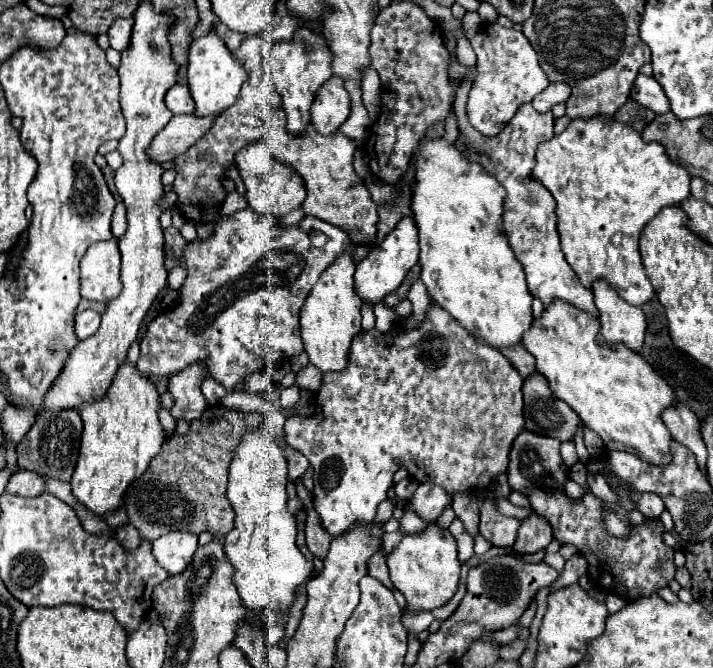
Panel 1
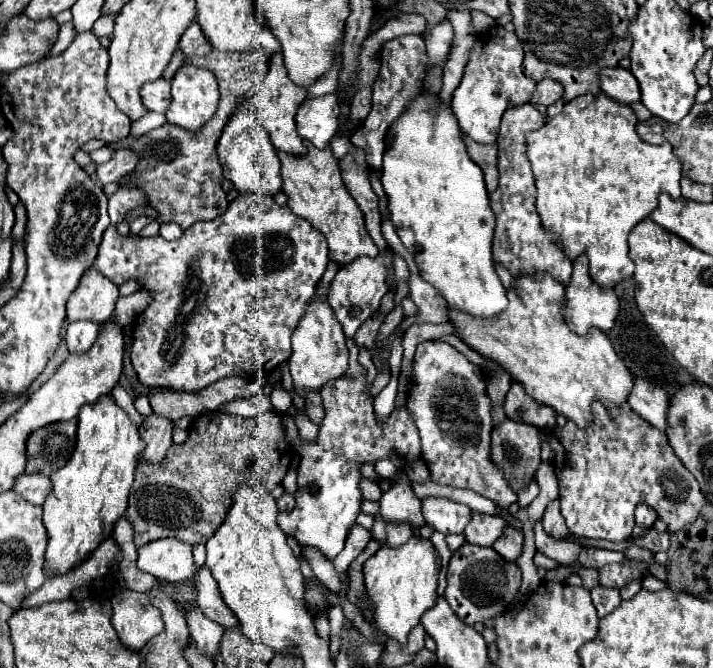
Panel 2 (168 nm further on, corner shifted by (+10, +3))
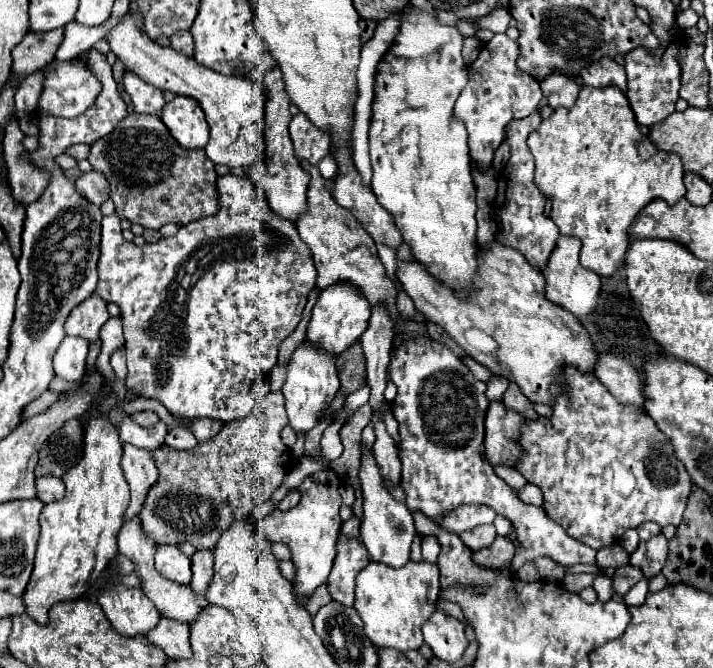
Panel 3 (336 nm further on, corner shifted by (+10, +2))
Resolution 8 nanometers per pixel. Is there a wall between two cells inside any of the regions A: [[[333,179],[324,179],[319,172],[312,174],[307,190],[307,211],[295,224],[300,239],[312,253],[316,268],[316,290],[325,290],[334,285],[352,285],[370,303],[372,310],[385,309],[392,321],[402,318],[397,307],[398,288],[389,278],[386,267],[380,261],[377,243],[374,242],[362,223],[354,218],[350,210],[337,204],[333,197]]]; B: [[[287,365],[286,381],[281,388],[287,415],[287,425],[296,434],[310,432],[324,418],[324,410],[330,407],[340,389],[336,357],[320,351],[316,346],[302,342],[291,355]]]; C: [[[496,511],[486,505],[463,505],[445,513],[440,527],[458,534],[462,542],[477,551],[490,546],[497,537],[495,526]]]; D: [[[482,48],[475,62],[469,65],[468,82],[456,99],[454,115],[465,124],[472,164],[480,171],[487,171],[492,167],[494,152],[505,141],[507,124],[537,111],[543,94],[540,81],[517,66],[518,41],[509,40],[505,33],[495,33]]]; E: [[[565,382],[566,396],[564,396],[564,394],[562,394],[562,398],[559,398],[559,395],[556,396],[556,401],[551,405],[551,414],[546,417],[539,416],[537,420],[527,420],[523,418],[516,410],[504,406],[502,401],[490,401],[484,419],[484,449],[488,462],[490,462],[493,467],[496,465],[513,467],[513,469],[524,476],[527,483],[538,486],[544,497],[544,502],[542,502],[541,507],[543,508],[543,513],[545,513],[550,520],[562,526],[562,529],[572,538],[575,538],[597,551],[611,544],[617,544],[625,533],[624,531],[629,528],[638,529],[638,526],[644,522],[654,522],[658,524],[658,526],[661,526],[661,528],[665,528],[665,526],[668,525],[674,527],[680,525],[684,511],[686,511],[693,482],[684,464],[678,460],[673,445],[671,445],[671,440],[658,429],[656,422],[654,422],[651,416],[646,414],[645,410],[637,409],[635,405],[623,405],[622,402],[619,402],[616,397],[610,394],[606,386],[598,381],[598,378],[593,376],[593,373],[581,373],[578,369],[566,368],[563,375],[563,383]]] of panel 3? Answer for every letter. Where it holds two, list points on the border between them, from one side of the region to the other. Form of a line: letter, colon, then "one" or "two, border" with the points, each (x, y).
A: one
B: one
C: two, border (492, 524), (481, 524), (464, 530), (459, 535)
D: one
E: two, border (525, 419), (520, 426), (516, 438), (520, 453), (513, 467)

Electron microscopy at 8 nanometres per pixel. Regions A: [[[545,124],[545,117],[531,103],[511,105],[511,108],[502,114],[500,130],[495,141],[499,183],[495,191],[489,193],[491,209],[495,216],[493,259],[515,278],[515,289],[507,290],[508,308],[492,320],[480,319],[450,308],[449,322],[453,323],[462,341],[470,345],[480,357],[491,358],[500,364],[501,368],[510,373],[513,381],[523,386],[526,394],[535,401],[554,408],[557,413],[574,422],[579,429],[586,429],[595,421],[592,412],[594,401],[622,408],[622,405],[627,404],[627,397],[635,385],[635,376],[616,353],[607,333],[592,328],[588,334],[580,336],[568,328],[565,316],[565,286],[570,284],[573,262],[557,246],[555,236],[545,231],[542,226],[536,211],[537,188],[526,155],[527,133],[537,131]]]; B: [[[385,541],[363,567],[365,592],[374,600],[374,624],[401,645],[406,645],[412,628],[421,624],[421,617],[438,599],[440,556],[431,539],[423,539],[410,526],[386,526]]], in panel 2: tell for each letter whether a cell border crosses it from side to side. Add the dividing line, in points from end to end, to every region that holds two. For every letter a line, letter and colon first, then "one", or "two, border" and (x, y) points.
A: two, border (515, 278), (517, 276), (544, 273), (549, 274), (564, 286)
B: two, border (414, 533), (400, 546), (389, 547), (383, 544)

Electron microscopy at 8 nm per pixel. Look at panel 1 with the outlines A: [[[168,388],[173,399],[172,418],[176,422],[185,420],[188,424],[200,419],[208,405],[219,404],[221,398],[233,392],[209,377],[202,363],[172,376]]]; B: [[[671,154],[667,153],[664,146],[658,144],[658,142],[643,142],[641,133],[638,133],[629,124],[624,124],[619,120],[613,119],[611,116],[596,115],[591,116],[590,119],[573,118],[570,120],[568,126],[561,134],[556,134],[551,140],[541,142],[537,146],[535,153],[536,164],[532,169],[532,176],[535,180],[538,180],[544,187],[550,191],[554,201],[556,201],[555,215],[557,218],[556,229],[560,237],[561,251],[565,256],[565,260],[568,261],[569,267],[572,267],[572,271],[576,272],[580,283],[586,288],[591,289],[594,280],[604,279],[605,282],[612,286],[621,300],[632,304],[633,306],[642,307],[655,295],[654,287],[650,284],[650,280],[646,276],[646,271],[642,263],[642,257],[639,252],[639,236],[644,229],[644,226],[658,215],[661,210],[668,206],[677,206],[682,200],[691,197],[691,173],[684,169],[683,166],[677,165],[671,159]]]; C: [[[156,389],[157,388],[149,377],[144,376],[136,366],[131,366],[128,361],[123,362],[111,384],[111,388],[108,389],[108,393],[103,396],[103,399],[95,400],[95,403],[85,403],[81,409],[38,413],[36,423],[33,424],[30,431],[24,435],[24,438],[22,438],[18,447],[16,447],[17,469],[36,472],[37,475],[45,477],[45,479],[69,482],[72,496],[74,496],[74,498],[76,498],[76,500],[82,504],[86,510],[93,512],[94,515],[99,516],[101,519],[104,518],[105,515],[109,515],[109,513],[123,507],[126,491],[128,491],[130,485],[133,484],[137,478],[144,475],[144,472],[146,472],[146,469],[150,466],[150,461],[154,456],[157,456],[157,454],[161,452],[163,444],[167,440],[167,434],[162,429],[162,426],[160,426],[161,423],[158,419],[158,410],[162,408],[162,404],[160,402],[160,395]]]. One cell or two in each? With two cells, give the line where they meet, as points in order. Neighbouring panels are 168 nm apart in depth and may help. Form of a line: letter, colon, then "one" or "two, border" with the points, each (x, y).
A: two, border (208, 377), (201, 383), (200, 388), (209, 404)
B: one
C: two, border (79, 409), (82, 431), (77, 460), (69, 481)

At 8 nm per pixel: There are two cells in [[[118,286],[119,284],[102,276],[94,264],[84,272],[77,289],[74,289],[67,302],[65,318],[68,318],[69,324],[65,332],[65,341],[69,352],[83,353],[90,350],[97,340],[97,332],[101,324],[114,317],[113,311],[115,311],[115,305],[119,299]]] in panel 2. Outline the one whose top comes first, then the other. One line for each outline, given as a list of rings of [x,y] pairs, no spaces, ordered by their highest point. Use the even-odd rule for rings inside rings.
[[[91,265],[68,298],[65,318],[69,322],[90,320],[100,328],[107,319],[114,317],[118,286]]]
[[[90,320],[69,322],[65,332],[67,349],[73,353],[83,353],[90,350],[97,340],[99,327]]]

